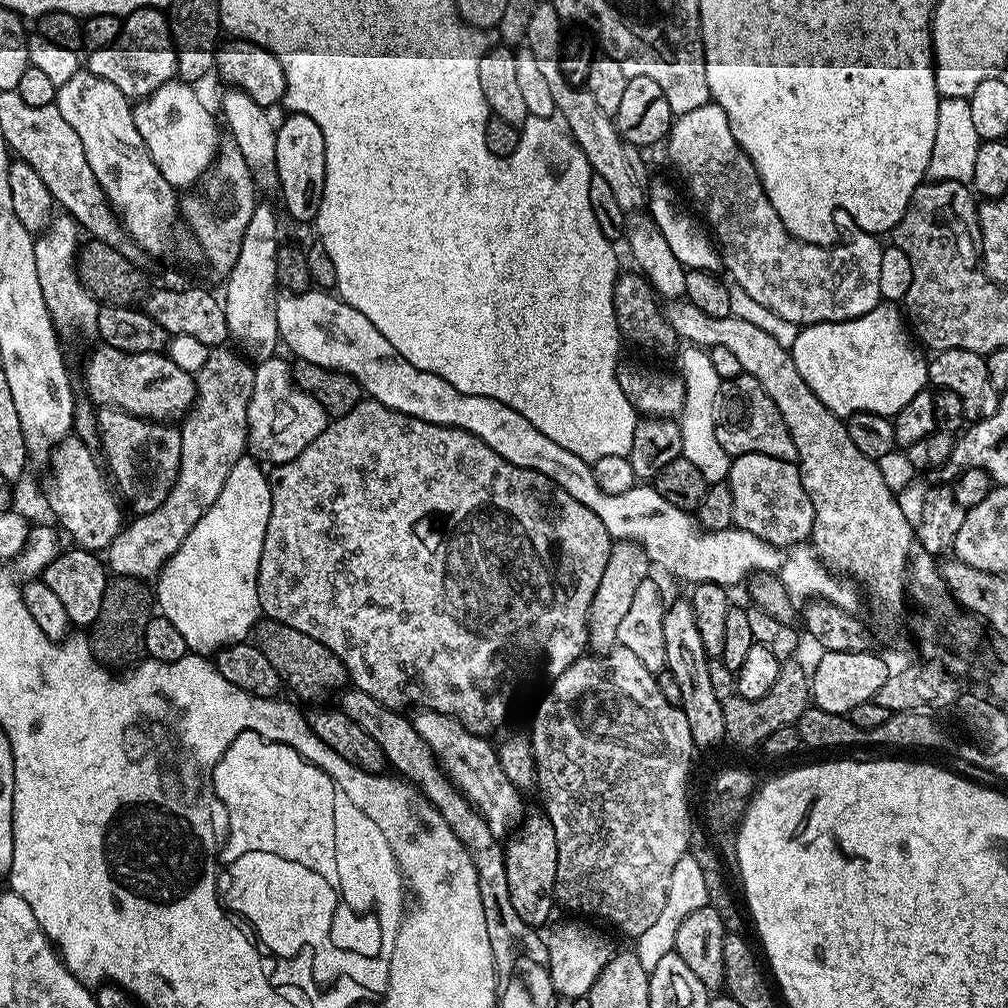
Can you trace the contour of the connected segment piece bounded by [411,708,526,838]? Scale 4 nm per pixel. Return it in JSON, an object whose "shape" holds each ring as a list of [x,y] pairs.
{"shape":[[[429,708],[415,714],[417,716],[413,715],[411,722],[417,728],[418,734],[430,746],[457,792],[476,808],[493,834],[504,838],[519,828],[526,815],[524,804],[520,801],[522,792],[513,786],[510,778],[506,778],[506,770],[502,770],[502,762],[498,759],[497,749],[491,744],[491,739],[476,735],[466,726],[462,726],[462,722],[458,722],[454,716],[447,716]]]}

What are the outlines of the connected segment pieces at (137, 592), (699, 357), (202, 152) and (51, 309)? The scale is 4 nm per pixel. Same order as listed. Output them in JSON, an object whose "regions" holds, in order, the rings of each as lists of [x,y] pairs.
{"regions":[[[[132,576],[109,579],[106,594],[102,594],[102,610],[98,610],[98,618],[90,625],[92,653],[112,670],[123,669],[123,664],[135,665],[145,655],[146,626],[153,615],[154,592],[145,581]]],[[[696,350],[693,353],[693,356],[685,358],[684,369],[682,369],[684,385],[686,386],[683,415],[688,416],[688,424],[686,420],[686,457],[690,462],[696,464],[706,483],[712,485],[715,482],[727,481],[730,463],[726,450],[722,450],[718,446],[714,434],[714,410],[716,409],[721,380],[717,371],[714,370],[714,365],[707,351]]],[[[173,78],[158,86],[158,90],[154,90],[149,96],[143,97],[132,110],[134,126],[138,126],[138,134],[142,134],[142,142],[146,142],[150,158],[154,158],[154,166],[162,170],[162,178],[166,178],[166,182],[170,182],[177,190],[188,190],[199,185],[205,172],[211,168],[213,160],[216,159],[216,153],[222,143],[220,132],[216,129],[216,120],[212,117],[211,110],[200,101],[196,91],[193,85]]],[[[67,214],[53,215],[50,226],[35,237],[34,266],[38,266],[38,286],[46,298],[46,310],[57,329],[73,328],[76,332],[95,333],[101,305],[80,281],[78,253],[82,247],[82,229],[76,219]]]]}

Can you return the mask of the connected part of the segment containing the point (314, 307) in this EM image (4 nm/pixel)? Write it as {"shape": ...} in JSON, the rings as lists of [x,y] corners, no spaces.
{"shape":[[[328,290],[281,291],[276,298],[276,309],[280,344],[288,347],[296,360],[314,362],[314,366],[335,372],[345,372],[360,383],[361,389],[371,399],[382,402],[382,406],[390,406],[390,410],[422,418],[422,422],[474,434],[486,442],[494,454],[502,454],[506,462],[550,478],[550,482],[566,490],[570,498],[578,498],[582,506],[594,510],[594,514],[602,518],[602,526],[606,526],[613,541],[629,540],[643,544],[649,561],[655,567],[657,564],[662,571],[685,580],[688,586],[743,585],[759,573],[771,572],[779,575],[786,590],[790,590],[794,598],[804,596],[827,600],[829,604],[847,612],[861,611],[861,593],[857,585],[848,578],[837,579],[832,569],[817,556],[815,548],[807,543],[795,544],[785,551],[735,526],[707,531],[700,527],[691,511],[671,505],[654,486],[637,486],[622,494],[606,494],[598,482],[594,482],[589,461],[578,458],[578,454],[570,454],[570,450],[546,438],[546,434],[542,434],[538,426],[530,426],[530,422],[526,422],[518,410],[510,410],[510,406],[494,398],[462,394],[462,390],[454,390],[454,386],[450,386],[450,382],[438,374],[410,366],[410,362],[406,362],[406,358],[402,358],[402,354],[398,354],[398,350],[394,350],[394,346],[382,338],[382,334],[378,334],[378,326],[374,326],[366,314],[358,314],[358,310],[340,299],[339,295]]]}

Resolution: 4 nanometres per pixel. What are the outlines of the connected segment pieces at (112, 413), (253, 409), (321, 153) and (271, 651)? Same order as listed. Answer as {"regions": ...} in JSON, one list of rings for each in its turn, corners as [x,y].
{"regions":[[[[105,407],[99,409],[96,427],[98,429],[98,448],[102,453],[103,463],[123,503],[127,507],[129,504],[134,510],[133,513],[136,514],[158,510],[166,494],[170,494],[178,474],[180,465],[179,427],[159,420],[143,420],[142,417],[131,416],[129,412],[122,412],[119,408]]],[[[274,355],[255,365],[254,394],[250,394],[247,451],[268,466],[279,466],[298,458],[298,454],[322,434],[330,419],[328,411],[296,385],[292,364],[282,356]]],[[[293,112],[285,115],[284,121],[279,121],[276,129],[276,183],[278,185],[278,193],[284,199],[284,208],[297,220],[300,224],[311,225],[315,221],[316,215],[318,214],[318,206],[322,206],[322,190],[326,186],[326,142],[322,138],[322,130],[318,130],[318,125],[315,124],[314,118],[306,118],[306,114],[298,114]]],[[[267,618],[259,621],[254,632],[254,643],[266,654],[270,666],[278,670],[281,681],[288,684],[304,700],[324,702],[328,695],[339,693],[349,683],[348,671],[344,664],[322,642],[310,638],[310,634],[302,634],[302,630],[294,630],[294,626],[286,626],[277,620]]]]}

